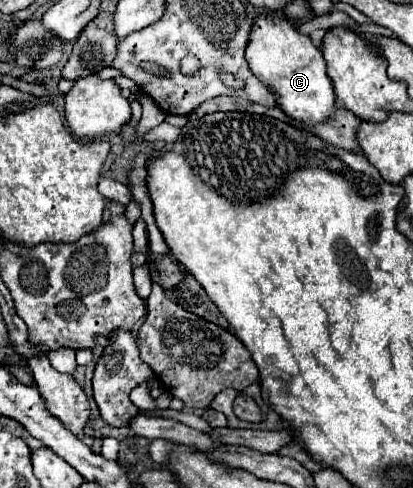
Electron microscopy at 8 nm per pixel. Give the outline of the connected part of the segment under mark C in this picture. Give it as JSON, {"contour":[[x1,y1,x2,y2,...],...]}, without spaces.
{"contour":[[258,18,250,32,246,46,246,60,252,74,268,86,282,112,306,128,328,122,334,118,336,96,332,80,326,72,326,60,322,52,312,44,308,36,296,32,294,24,286,18]]}

